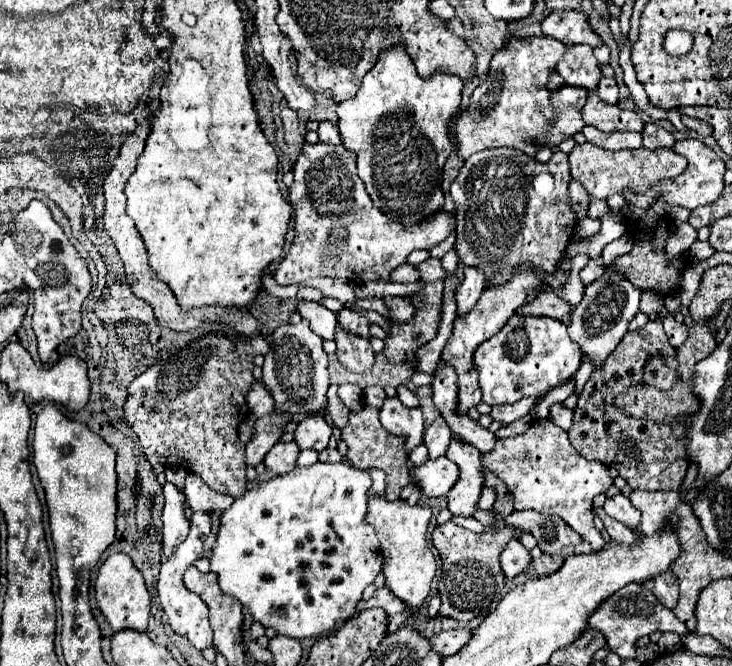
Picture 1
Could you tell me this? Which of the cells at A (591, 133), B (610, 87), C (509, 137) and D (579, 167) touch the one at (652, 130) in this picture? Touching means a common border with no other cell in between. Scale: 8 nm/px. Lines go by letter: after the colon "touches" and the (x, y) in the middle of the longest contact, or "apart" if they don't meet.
A: touches (642, 139)
B: apart
C: apart
D: touches (656, 149)

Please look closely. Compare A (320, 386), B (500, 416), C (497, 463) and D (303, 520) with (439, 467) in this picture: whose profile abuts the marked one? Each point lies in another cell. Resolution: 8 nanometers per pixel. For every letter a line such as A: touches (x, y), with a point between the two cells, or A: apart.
A: apart
B: apart
C: apart
D: apart

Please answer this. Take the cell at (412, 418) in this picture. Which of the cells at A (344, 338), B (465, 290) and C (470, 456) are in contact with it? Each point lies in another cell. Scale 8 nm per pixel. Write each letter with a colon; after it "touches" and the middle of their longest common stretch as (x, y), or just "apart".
A: apart
B: apart
C: apart

